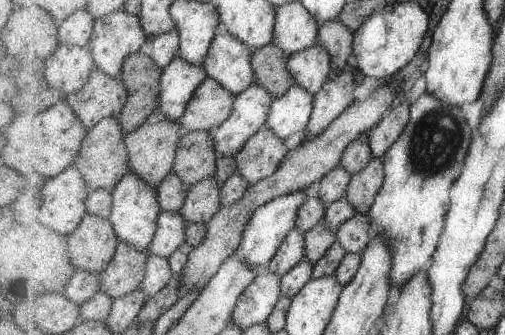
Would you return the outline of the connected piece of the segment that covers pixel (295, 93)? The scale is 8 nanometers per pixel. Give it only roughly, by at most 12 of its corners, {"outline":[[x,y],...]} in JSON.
{"outline":[[296,84],[271,103],[267,126],[285,140],[306,129],[314,95]]}

